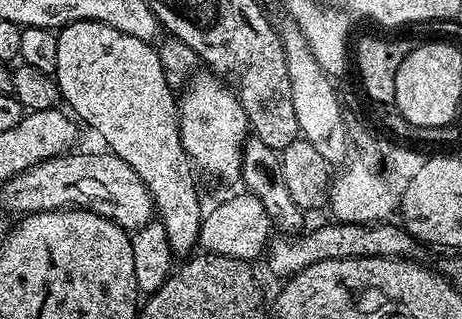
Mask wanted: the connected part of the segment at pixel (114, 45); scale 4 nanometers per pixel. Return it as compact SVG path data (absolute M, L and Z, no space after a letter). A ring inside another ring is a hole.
M77 20L58 32L56 70L52 75L58 81L58 91L65 107L83 125L86 123L106 143L103 145L109 151L124 158L124 162L128 162L128 166L132 166L132 170L140 174L144 186L154 200L157 219L162 221L164 232L168 234L171 253L175 257L185 257L193 253L196 244L191 237L196 238L200 234L204 207L202 208L201 202L198 201L198 190L194 186L196 165L184 150L180 138L176 92L165 81L164 66L158 57L157 47L140 38L132 38L132 34L124 34L104 22ZM178 220L182 224L190 220L191 241L184 233L178 232Z

